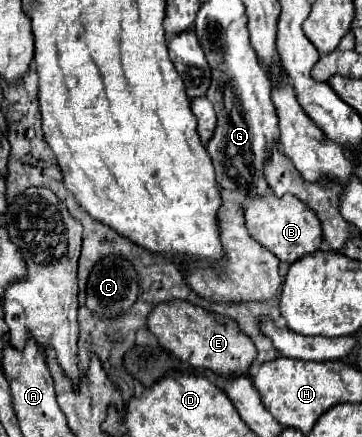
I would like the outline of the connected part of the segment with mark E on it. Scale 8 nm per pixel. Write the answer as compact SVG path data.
M186 300L160 302L148 314L148 330L158 338L160 346L170 350L186 368L208 370L214 374L248 374L252 360L256 358L256 348L252 340L240 332L232 318L208 312Z

